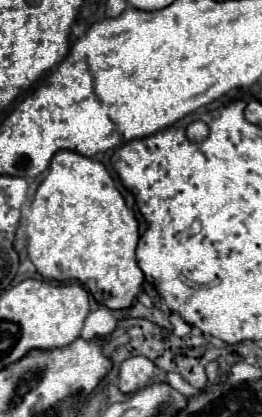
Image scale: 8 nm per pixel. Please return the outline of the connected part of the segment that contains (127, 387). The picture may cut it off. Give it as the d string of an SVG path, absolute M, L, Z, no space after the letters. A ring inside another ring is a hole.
M137 355L137 357L131 357L127 361L121 363L121 369L119 369L119 389L123 393L135 393L143 387L147 387L151 383L155 375L155 365Z

